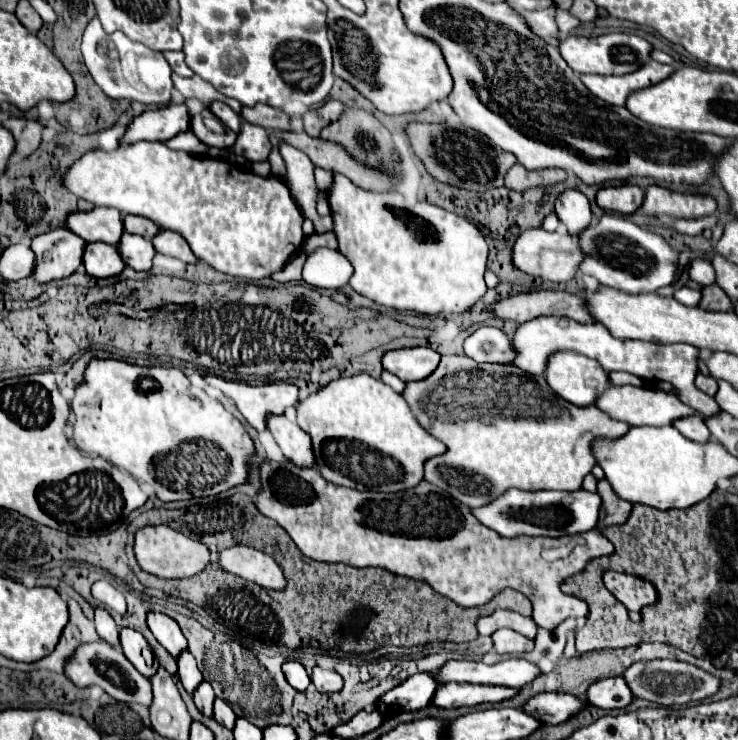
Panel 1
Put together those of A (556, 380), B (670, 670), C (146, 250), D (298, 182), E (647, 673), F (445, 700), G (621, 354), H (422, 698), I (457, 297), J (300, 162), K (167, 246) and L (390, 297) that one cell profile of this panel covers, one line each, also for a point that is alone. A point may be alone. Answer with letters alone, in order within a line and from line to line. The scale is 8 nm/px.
A
B E
C
D J
F
G
H
I L
K

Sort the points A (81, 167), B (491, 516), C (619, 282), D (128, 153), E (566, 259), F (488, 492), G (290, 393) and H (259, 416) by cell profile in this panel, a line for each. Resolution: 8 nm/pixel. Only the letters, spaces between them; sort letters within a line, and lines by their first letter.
A D
B
C
E
F
G H

